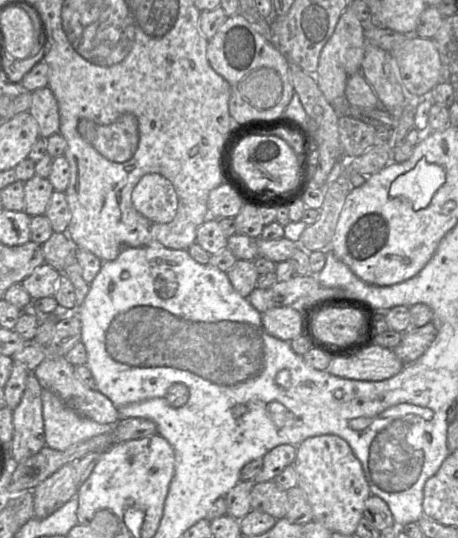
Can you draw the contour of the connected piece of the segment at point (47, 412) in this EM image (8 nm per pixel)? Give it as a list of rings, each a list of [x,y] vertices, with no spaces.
[[[42,389],[41,398],[45,444],[49,448],[62,451],[80,441],[113,432],[115,425],[99,424],[79,415],[47,389]]]

